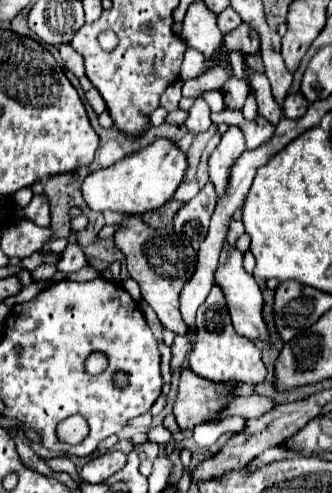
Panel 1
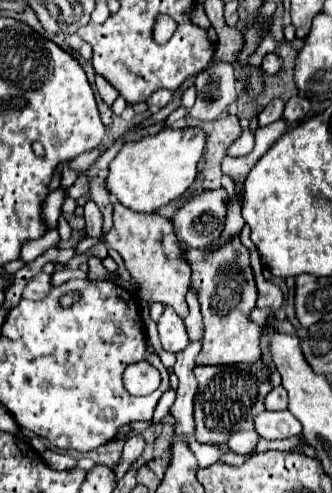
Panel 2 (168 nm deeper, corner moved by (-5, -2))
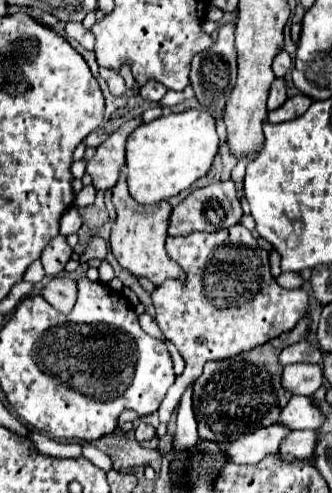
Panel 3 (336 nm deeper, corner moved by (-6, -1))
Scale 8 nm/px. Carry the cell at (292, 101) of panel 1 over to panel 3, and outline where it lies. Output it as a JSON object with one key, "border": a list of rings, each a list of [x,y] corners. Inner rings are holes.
{"border":[[[299,93],[299,95],[295,95],[295,97],[287,99],[287,101],[283,103],[283,107],[281,107],[281,109],[269,111],[267,121],[269,121],[269,123],[283,123],[283,121],[291,121],[291,119],[295,119],[295,117],[303,115],[303,113],[307,111],[307,107],[309,107],[309,105],[311,105],[311,99],[309,99],[307,95],[303,95],[303,93]]]}

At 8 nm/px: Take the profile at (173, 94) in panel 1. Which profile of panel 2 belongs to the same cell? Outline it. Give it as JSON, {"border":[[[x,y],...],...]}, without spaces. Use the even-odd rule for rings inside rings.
{"border":[[[158,90],[158,92],[154,92],[154,94],[146,100],[146,104],[148,104],[148,106],[158,106],[158,108],[162,108],[162,106],[166,106],[166,104],[170,102],[170,98],[172,98],[172,92],[168,92],[168,90]]]}

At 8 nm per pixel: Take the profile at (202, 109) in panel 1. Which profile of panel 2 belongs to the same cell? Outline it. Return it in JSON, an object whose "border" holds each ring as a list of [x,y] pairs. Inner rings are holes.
{"border":[[[212,64],[196,76],[198,98],[190,108],[194,120],[210,122],[220,116],[220,112],[236,102],[236,80],[232,64]]]}

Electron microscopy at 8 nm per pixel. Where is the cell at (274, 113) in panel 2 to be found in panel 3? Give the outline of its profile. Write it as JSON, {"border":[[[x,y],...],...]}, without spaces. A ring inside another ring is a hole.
{"border":[[[275,77],[275,81],[271,83],[271,89],[269,89],[267,107],[269,107],[269,111],[273,111],[273,109],[279,109],[285,101],[287,101],[287,81],[283,77]]]}

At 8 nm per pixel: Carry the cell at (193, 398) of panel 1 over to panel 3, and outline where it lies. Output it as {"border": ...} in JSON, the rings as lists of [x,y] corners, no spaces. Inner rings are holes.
{"border":[[[301,319],[291,331],[225,361],[207,363],[203,375],[193,383],[193,409],[199,425],[199,437],[209,441],[235,441],[235,437],[247,435],[253,429],[271,425],[277,421],[281,409],[291,399],[291,393],[281,385],[279,353],[297,341],[307,339],[311,319]]]}

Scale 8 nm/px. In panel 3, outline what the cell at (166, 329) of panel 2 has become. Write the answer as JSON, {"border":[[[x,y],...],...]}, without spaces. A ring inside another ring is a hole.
{"border":[[[241,223],[215,233],[167,237],[167,253],[183,267],[185,283],[167,279],[151,293],[157,309],[155,321],[163,335],[179,349],[187,367],[183,375],[175,379],[159,407],[163,425],[169,423],[171,413],[181,399],[173,397],[173,391],[183,393],[191,387],[203,373],[207,361],[219,361],[251,351],[253,347],[275,339],[279,333],[291,331],[309,311],[307,291],[283,289],[277,285],[269,271],[269,251],[261,249],[251,231]]]}

